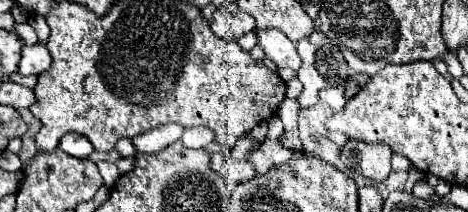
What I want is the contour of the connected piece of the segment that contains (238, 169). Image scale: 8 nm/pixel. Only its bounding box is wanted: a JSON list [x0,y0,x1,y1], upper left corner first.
[210,153,256,189]

